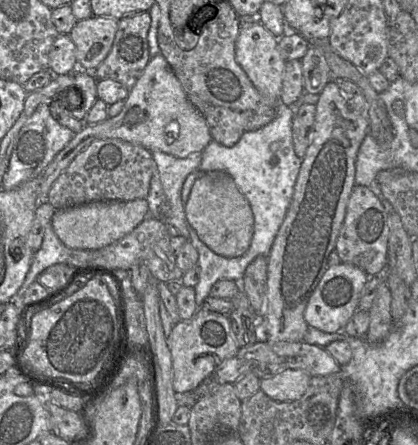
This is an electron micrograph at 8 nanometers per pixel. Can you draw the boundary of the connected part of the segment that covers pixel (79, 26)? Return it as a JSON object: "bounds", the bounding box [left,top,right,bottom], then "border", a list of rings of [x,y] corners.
{"bounds":[69,16,118,72],"border":[[[91,16],[78,20],[69,36],[76,46],[79,69],[93,72],[107,57],[118,28],[118,20],[106,16]]]}

